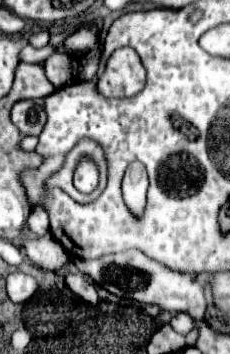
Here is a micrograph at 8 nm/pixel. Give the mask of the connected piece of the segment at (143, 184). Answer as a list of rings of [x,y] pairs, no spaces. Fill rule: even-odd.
[[[132,163],[124,175],[121,188],[126,205],[136,217],[141,217],[144,213],[148,186],[148,175],[142,163]]]

